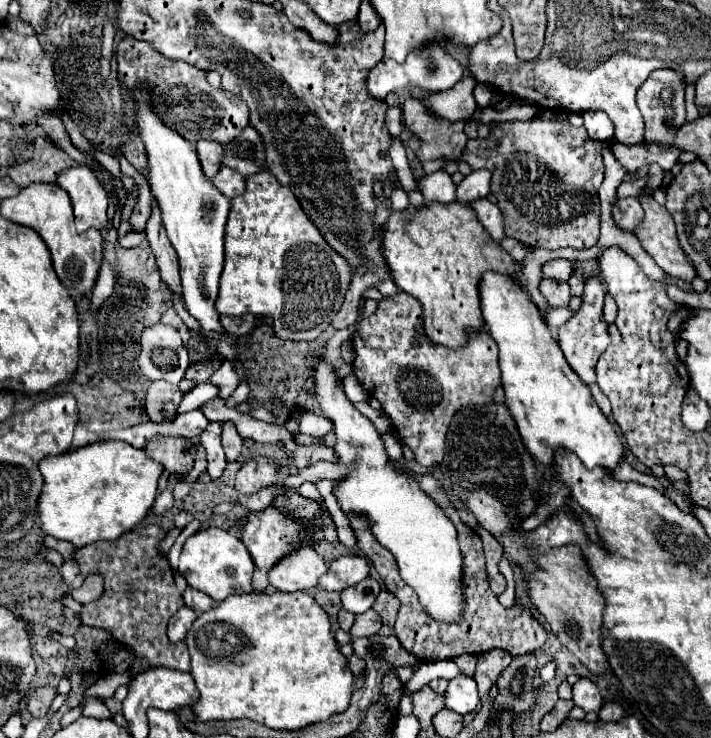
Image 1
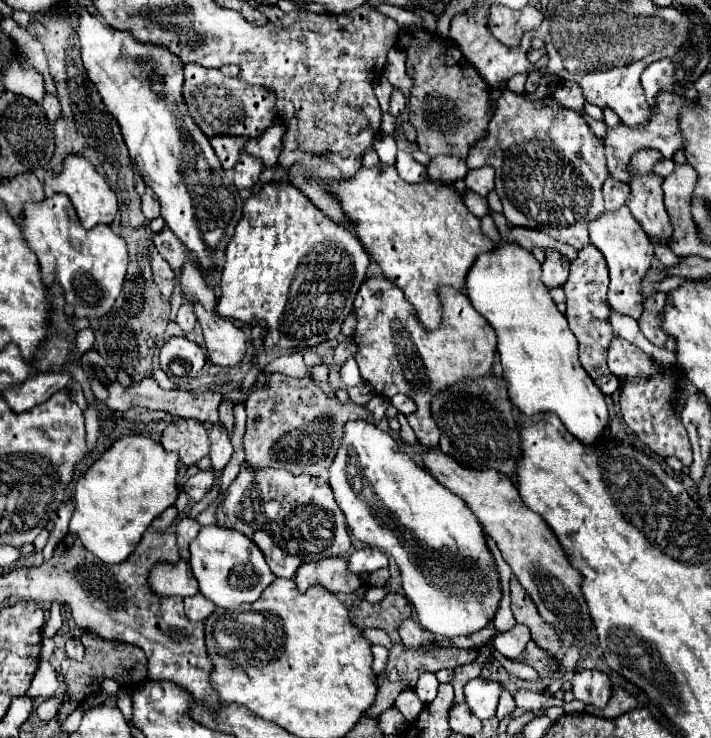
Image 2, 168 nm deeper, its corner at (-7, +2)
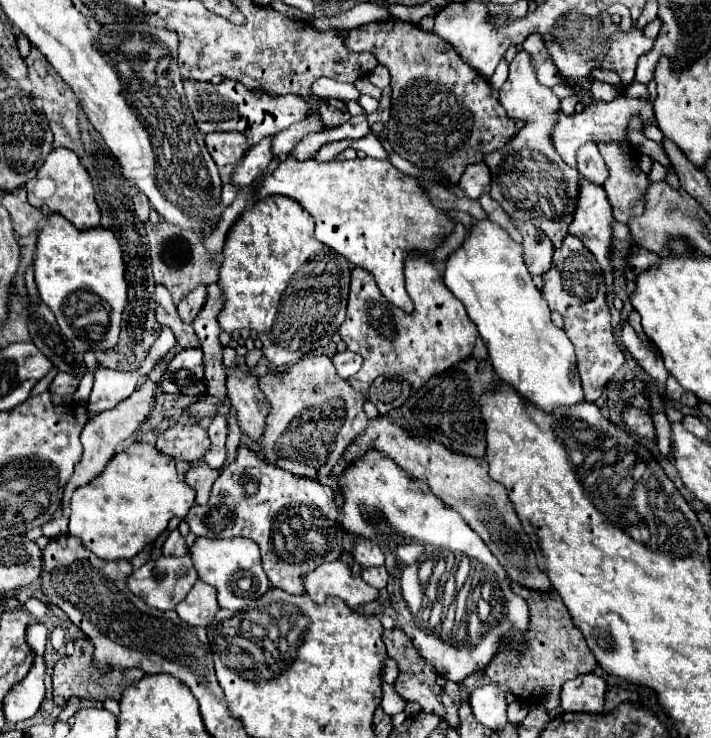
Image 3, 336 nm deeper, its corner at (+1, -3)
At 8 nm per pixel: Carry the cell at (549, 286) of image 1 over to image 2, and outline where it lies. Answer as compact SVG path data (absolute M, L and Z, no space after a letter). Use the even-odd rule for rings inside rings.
M547 251L547 259L543 263L543 283L547 289L563 287L569 275L569 261L555 251Z

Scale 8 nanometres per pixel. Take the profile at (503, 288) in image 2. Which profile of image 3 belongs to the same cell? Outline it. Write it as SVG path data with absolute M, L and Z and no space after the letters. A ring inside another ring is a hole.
M473 220L463 244L445 260L445 286L465 304L469 318L475 322L483 342L489 350L489 360L501 382L511 384L525 400L533 402L545 412L557 406L573 406L583 400L577 362L571 340L549 318L549 306L535 288L527 266L523 264L523 248L499 224L491 220Z

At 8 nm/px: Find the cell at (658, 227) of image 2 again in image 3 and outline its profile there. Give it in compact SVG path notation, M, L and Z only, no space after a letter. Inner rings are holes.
M599 144L599 152L609 170L603 188L611 202L615 220L621 222L629 222L629 218L643 212L641 198L649 186L647 174L639 168L637 154L627 148L627 144Z

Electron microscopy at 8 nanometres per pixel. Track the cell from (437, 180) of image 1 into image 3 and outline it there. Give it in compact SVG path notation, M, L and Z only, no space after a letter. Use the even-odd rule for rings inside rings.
M367 134L367 136L365 136L365 138L361 138L361 140L345 140L345 144L347 144L349 148L363 150L363 152L371 154L373 158L387 160L387 152L385 152L385 148L381 146L381 142L379 142L373 134Z

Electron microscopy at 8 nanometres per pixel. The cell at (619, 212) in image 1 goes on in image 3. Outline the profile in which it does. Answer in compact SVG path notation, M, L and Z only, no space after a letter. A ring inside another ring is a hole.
M595 142L583 144L583 148L579 148L579 152L577 152L577 170L585 178L603 186L603 182L607 178L607 168L605 168L603 158L599 156L599 150L597 150Z

